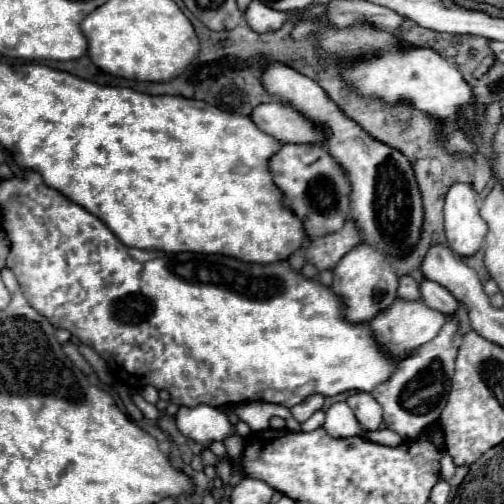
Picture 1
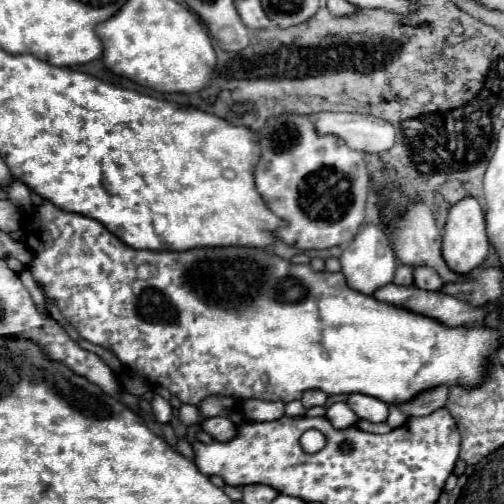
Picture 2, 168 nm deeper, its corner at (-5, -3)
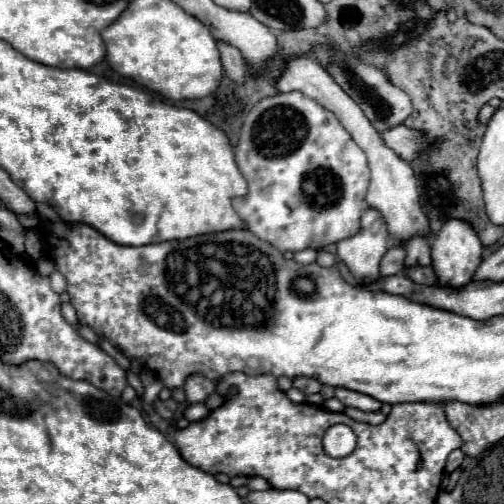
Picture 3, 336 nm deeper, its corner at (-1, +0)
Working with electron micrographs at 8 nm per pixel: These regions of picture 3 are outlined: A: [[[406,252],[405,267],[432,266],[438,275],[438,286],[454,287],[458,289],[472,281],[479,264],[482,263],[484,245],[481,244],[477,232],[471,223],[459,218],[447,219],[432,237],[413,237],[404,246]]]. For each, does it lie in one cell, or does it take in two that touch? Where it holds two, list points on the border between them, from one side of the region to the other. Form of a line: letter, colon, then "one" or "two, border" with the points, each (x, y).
A: two, border (431, 237), (429, 246), (432, 265)

